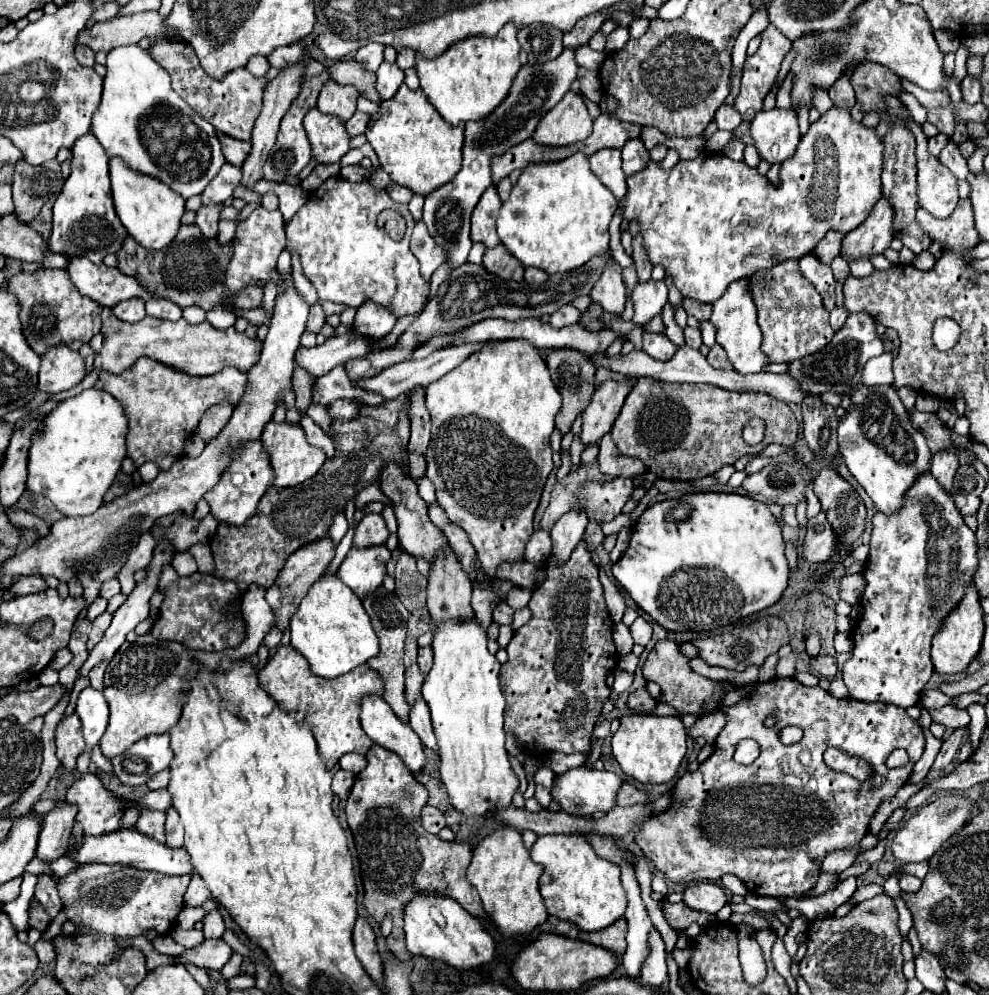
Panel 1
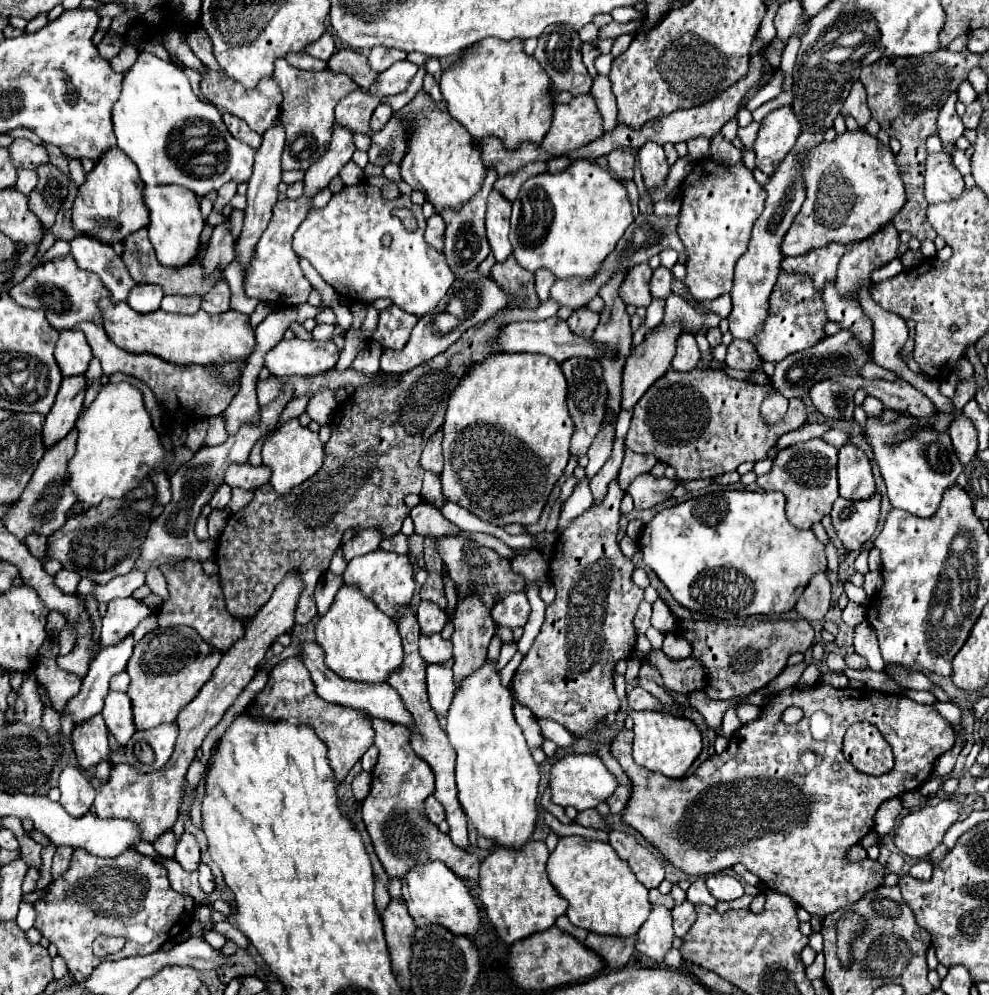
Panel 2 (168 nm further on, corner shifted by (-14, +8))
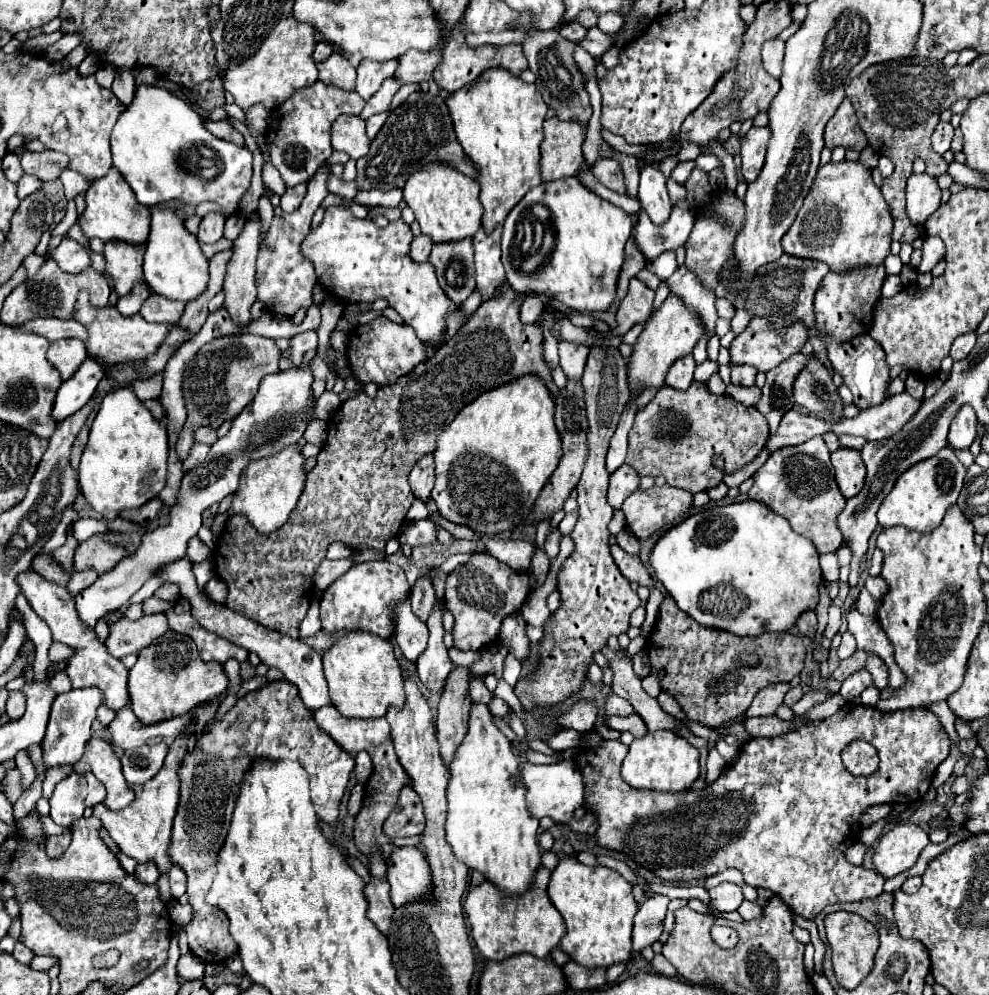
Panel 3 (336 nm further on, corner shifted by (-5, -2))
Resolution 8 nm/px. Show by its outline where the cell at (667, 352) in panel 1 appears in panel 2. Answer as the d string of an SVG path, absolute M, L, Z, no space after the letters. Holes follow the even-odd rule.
M681 333L681 337L677 337L677 351L673 357L673 369L675 371L691 371L697 367L701 357L701 351L695 343L693 333Z

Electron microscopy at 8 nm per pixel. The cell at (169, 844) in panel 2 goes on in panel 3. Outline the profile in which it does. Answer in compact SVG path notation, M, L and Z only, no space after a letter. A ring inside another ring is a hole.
M142 863L142 865L136 867L134 877L136 877L140 883L150 885L150 883L156 883L156 879L160 877L160 873L158 873L158 869L154 867L154 863Z

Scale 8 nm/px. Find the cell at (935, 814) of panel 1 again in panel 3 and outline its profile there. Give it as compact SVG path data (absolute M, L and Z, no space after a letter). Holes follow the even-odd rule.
M914 823L894 825L894 829L884 833L878 841L874 853L876 873L882 875L884 879L890 879L910 869L928 843L928 833L922 827Z

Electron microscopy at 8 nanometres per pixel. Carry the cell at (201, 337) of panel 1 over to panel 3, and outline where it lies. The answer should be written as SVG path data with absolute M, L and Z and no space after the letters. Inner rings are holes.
M88 291L78 293L78 301L74 307L74 319L82 323L88 331L88 341L86 341L86 351L100 351L100 353L88 353L90 357L102 359L108 365L114 365L124 359L143 360L152 355L162 341L166 339L170 325L166 323L148 323L142 319L142 315L132 315L124 317L118 313L116 307L94 307L90 303Z

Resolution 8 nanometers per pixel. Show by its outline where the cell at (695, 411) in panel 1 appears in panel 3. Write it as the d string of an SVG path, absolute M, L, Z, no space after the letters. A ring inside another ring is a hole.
M696 381L686 391L664 385L656 397L636 413L628 439L626 465L634 467L640 475L662 475L668 485L698 493L722 481L722 471L712 465L716 453L724 455L726 473L734 473L762 451L768 435L768 423L756 407L746 407L730 395L712 395L706 385Z

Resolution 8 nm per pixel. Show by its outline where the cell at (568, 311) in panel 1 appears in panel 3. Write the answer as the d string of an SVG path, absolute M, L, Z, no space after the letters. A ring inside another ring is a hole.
M560 341L560 367L564 369L568 379L578 379L580 381L582 371L586 367L586 357L588 357L586 347Z

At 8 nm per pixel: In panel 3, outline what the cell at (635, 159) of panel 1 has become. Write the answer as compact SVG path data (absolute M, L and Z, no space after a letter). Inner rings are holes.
M656 165L642 167L638 199L654 225L662 225L670 217L672 201L666 191L666 177Z

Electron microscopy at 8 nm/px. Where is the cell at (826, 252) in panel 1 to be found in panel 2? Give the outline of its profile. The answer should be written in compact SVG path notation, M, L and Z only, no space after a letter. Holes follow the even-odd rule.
M825 245L823 249L813 249L811 253L799 257L787 257L781 267L785 271L797 271L811 275L817 289L823 289L825 281L833 281L839 261L843 257L845 245Z

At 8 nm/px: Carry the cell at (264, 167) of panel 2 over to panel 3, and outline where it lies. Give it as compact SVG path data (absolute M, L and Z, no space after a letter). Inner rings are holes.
M252 215L240 237L234 241L234 257L230 259L228 263L228 271L226 271L226 279L224 279L224 293L226 293L226 299L224 299L224 307L228 309L232 321L240 327L246 327L250 325L254 319L250 315L250 307L252 303L256 301L256 279L254 279L254 273L256 273L256 253L258 253L258 241L260 241L260 219L256 215Z

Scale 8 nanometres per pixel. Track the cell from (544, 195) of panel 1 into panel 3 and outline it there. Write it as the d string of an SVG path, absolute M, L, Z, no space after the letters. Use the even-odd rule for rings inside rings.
M566 177L566 179L556 179L556 181L550 181L550 183L540 183L538 187L530 189L524 199L510 211L510 215L506 217L504 221L504 233L502 233L502 263L504 263L504 269L506 269L506 279L508 279L508 285L516 291L516 293L544 293L552 299L558 299L560 303L564 303L566 307L574 309L574 311L580 311L580 313L594 313L594 311L608 311L616 299L616 283L618 283L618 275L620 275L620 269L622 269L622 263L624 263L624 245L630 237L630 231L632 231L632 217L628 213L624 213L620 207L612 205L610 201L604 201L600 199L596 193L592 193L590 189L586 189L576 177ZM540 203L544 207L548 207L550 211L550 221L548 223L542 223L534 213L532 213L532 207Z

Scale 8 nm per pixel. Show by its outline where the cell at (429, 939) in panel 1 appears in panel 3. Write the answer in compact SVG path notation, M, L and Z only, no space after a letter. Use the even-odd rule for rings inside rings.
M398 847L388 857L386 879L390 883L390 897L396 907L404 903L426 899L432 893L432 873L422 851L416 847Z

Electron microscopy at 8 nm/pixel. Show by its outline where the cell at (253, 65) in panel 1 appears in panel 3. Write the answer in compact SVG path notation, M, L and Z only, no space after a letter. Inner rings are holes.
M316 81L312 87L296 91L284 105L280 105L270 119L268 129L268 149L272 157L272 165L280 171L282 179L288 187L294 187L298 183L306 183L320 165L326 163L326 159L332 155L330 145L330 127L340 115L360 115L364 107L364 99L356 91L342 91L340 87L324 85L322 81Z

